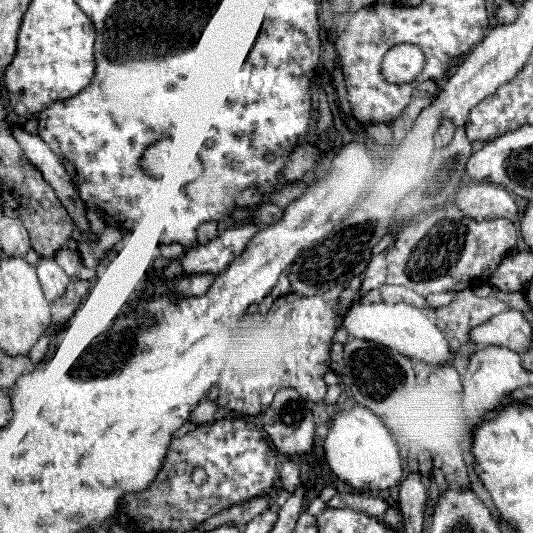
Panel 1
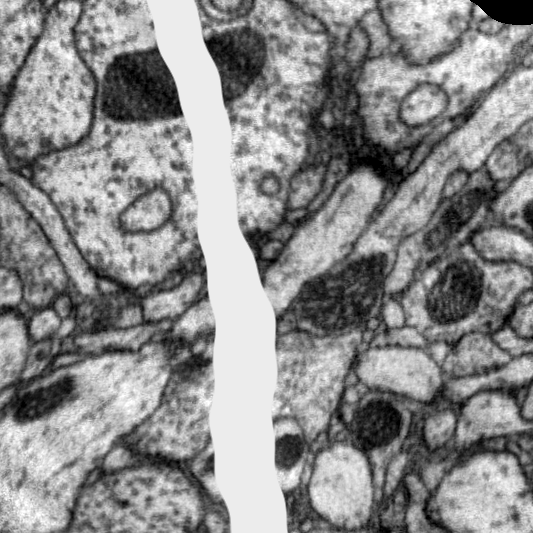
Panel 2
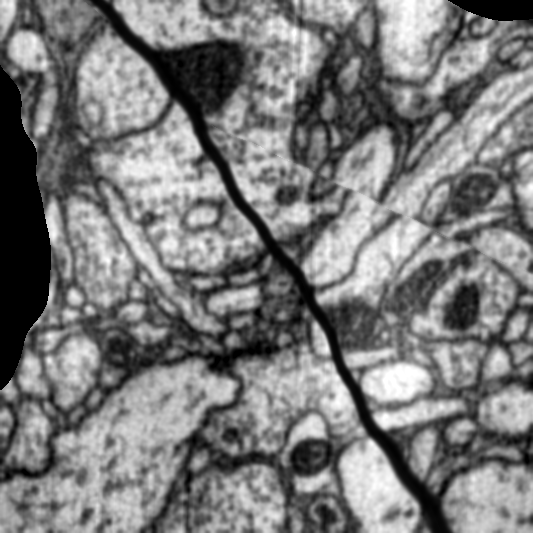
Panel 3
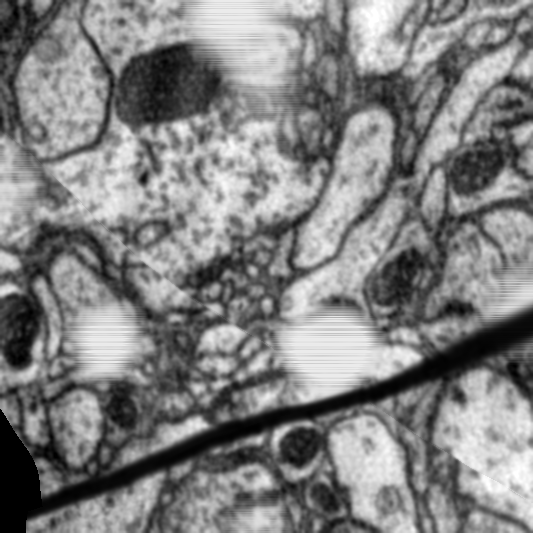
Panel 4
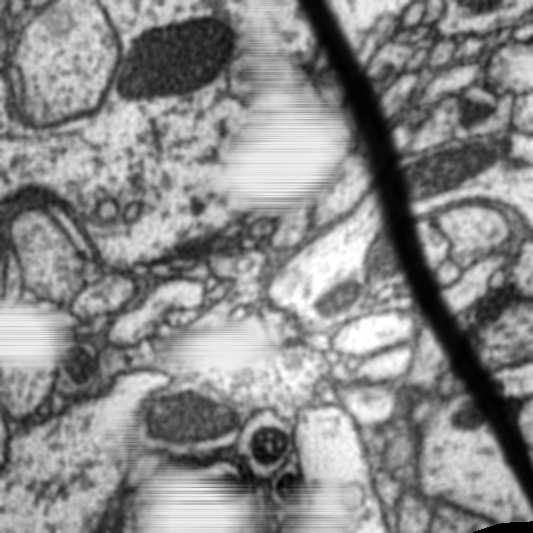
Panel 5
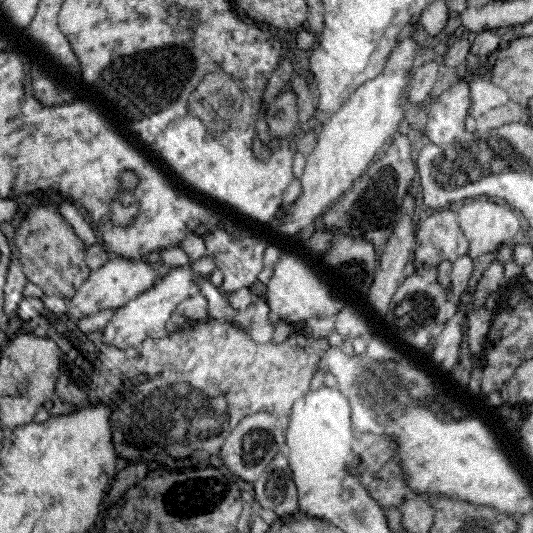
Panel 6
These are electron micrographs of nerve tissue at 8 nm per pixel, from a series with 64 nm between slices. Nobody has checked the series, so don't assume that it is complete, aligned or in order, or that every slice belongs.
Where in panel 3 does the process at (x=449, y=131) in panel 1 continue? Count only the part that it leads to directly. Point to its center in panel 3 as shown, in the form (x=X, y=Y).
(x=437, y=202)

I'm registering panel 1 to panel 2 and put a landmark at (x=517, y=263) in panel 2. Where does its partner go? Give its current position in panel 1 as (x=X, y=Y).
(x=501, y=216)

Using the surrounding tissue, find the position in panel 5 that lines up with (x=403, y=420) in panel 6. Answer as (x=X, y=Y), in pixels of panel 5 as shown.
(x=406, y=428)

